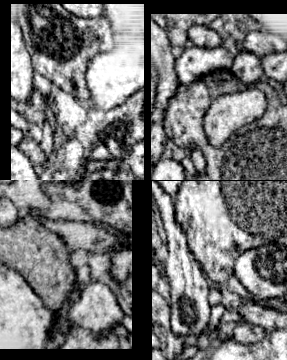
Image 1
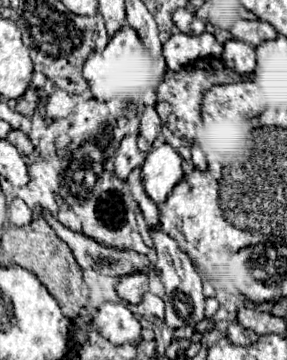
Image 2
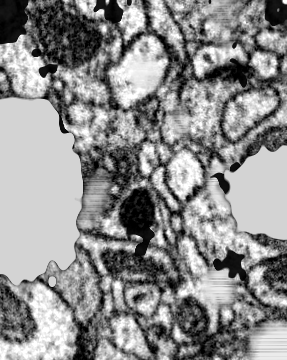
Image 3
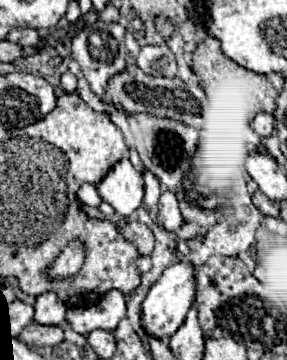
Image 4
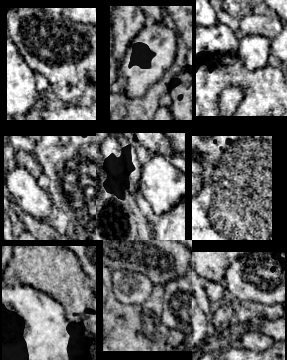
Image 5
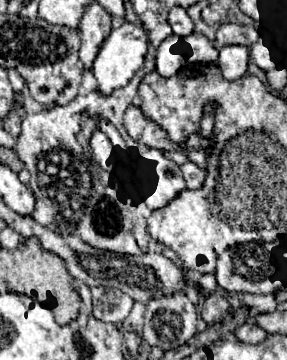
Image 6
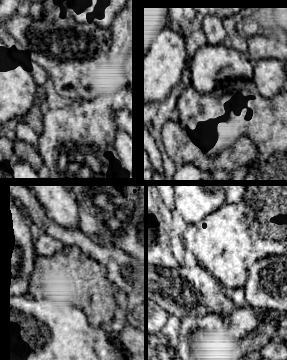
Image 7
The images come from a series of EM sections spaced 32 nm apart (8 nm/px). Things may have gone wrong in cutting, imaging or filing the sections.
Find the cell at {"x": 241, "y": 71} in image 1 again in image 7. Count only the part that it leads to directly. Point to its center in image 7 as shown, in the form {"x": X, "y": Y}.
{"x": 269, "y": 79}

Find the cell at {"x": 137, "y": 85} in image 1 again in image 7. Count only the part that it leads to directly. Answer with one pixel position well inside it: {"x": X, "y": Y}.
{"x": 164, "y": 64}

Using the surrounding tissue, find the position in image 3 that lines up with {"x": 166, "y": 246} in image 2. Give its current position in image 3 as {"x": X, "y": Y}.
{"x": 186, "y": 246}

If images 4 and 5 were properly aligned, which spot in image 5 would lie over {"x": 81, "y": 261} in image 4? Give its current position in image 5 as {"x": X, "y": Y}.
{"x": 217, "y": 97}

